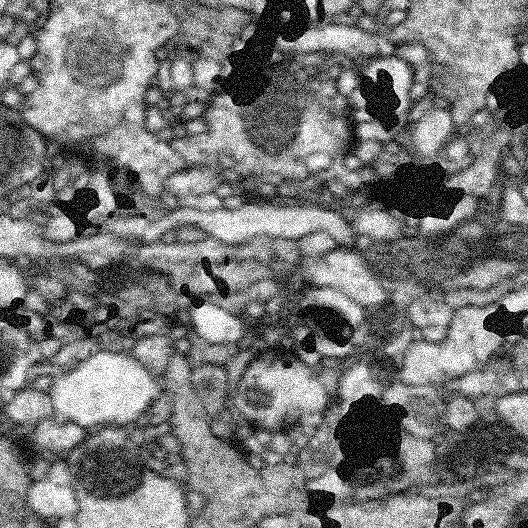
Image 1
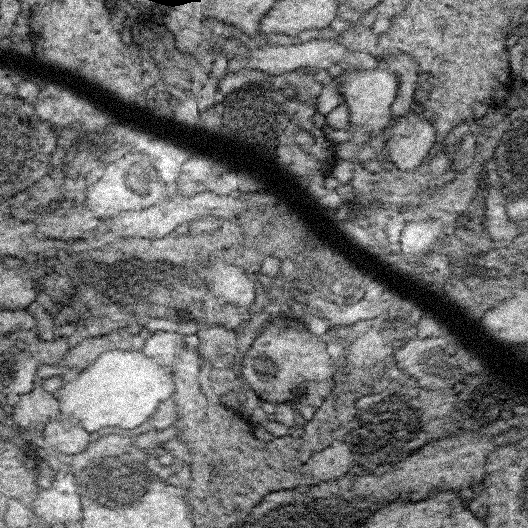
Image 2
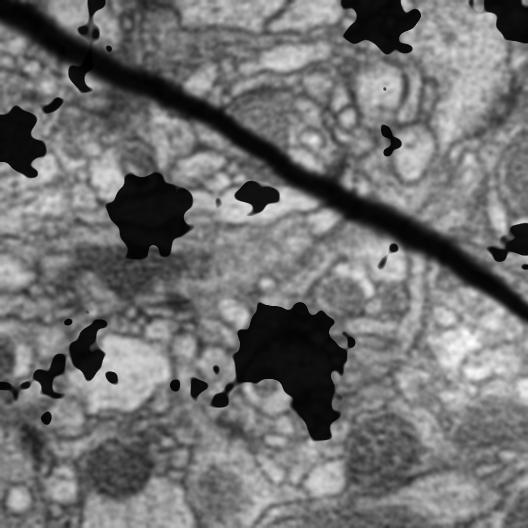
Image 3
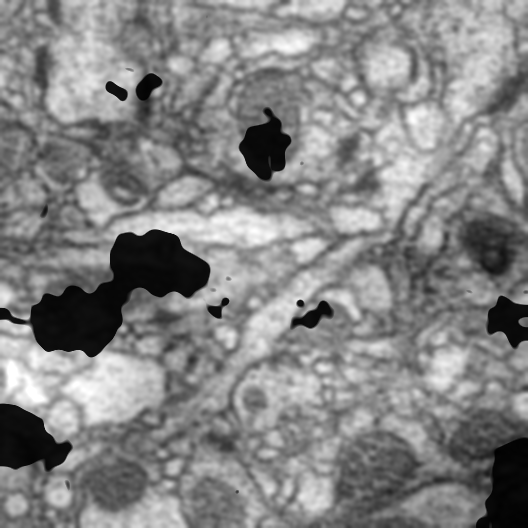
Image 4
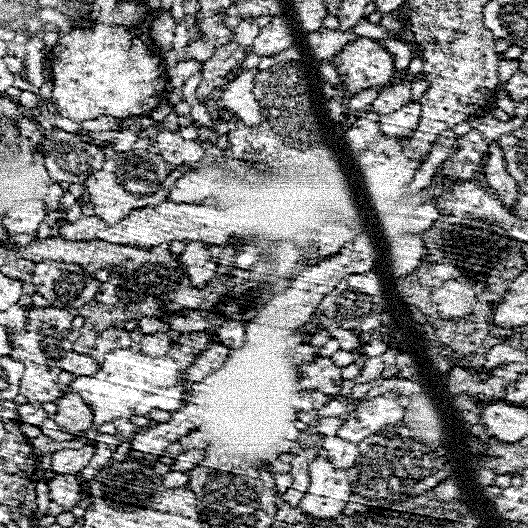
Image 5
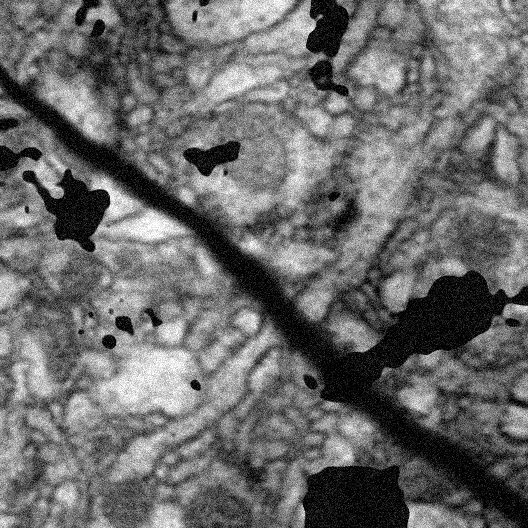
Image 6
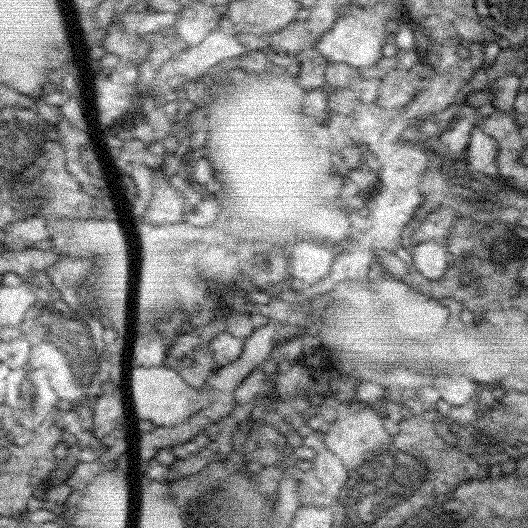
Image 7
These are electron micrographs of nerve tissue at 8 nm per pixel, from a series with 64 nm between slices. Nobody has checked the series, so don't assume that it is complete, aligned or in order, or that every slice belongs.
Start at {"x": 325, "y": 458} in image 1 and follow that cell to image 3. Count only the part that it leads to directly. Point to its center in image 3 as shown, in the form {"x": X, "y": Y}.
{"x": 310, "y": 451}

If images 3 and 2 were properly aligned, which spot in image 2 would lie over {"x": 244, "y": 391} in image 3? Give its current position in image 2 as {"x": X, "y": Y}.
{"x": 245, "y": 374}

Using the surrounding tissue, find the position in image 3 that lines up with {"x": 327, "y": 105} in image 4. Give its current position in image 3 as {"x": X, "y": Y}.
{"x": 316, "y": 126}

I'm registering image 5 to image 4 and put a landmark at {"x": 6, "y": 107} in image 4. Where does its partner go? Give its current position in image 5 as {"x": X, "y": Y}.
{"x": 14, "y": 103}

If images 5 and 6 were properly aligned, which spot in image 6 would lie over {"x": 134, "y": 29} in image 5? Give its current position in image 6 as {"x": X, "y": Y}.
{"x": 99, "y": 69}

